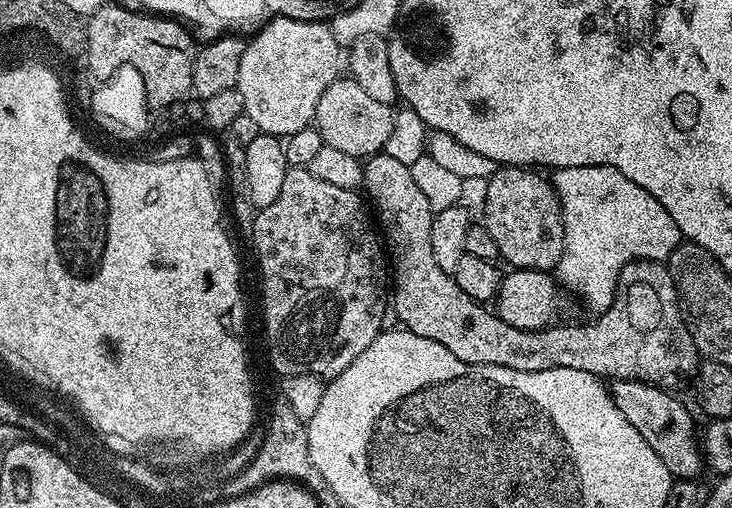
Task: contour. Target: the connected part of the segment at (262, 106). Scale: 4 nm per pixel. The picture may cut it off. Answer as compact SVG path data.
M279 15L245 43L235 88L242 94L244 112L258 122L263 135L286 138L294 134L294 130L302 130L315 121L318 98L322 98L322 94L326 94L326 86L333 84L341 75L340 68L342 72L342 45L334 38L327 23L315 24L309 20L291 20L288 16Z

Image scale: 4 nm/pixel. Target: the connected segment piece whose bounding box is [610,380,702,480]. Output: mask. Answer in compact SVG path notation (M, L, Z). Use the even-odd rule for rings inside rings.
M612 380L610 384L612 401L626 422L646 438L650 450L662 458L673 477L682 480L695 480L701 474L702 453L698 439L698 424L692 421L692 412L680 400L675 400L671 391L654 384L647 384L644 380Z

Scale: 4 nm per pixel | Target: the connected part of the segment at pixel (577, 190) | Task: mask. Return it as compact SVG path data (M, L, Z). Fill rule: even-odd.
M566 166L565 168L555 169L551 173L550 179L552 187L556 190L556 196L560 200L560 212L564 215L564 253L559 264L555 265L554 272L558 277L559 283L565 289L568 287L578 299L584 300L585 306L590 311L596 312L592 314L603 313L612 304L618 278L622 274L624 267L631 260L667 261L671 252L682 242L682 237L674 218L670 218L670 214L666 214L666 206L662 206L662 202L658 202L658 198L654 198L654 194L650 194L645 188L638 186L638 182L630 182L630 178L626 178L626 174L622 174L622 170L618 170L614 166Z

